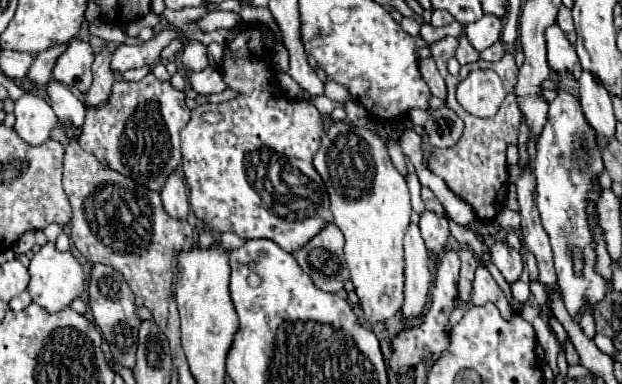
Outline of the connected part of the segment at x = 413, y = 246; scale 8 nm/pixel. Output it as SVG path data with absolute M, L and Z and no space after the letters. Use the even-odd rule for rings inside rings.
M415 223L409 225L405 235L405 303L403 315L417 317L423 313L427 293L431 287L431 271L429 271L429 255Z

